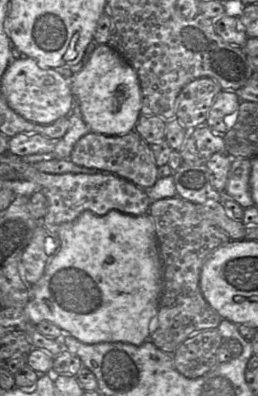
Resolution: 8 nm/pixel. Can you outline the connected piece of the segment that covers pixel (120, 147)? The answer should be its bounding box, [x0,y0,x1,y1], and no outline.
[70,131,159,189]

